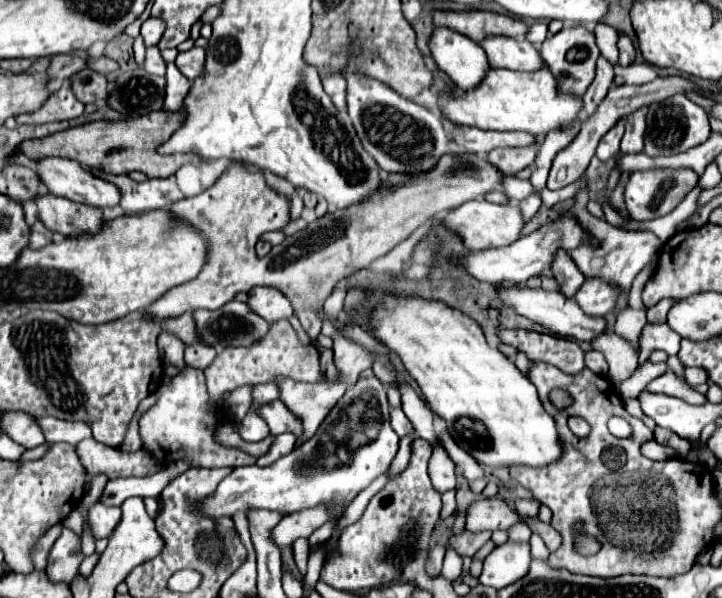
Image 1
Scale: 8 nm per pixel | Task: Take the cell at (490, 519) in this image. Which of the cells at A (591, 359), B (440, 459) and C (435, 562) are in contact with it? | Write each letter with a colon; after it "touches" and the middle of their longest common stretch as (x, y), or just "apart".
A: apart
B: apart
C: apart

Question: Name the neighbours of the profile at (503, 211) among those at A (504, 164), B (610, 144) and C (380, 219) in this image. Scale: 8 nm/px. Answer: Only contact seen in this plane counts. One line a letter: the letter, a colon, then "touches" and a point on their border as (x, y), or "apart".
A: apart
B: apart
C: touches (473, 199)

